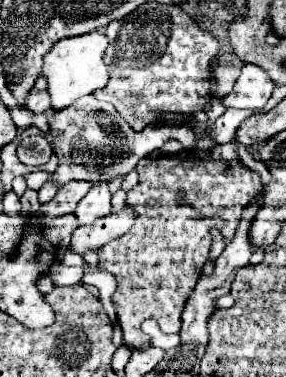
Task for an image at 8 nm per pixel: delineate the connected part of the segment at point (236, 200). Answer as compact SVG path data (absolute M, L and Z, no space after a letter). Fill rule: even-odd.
M218 145L214 151L208 151L208 153L182 151L176 155L160 155L158 159L152 159L152 161L142 159L138 163L140 183L132 191L128 191L128 205L136 207L138 223L126 235L102 245L98 251L98 259L100 259L98 265L110 271L118 281L114 305L116 305L116 315L124 333L126 347L132 347L132 349L150 347L150 339L140 329L140 325L142 321L152 317L158 321L164 333L180 331L180 315L182 315L184 303L190 297L198 277L202 275L202 265L206 263L210 245L212 245L212 237L210 237L212 223L208 223L208 233L204 231L204 225L200 233L200 227L194 221L214 219L214 225L230 225L230 233L234 233L240 219L240 209L244 209L244 205L248 205L248 201L252 201L252 197L260 193L260 187L262 187L260 177L240 163L236 149L238 145ZM180 189L184 189L188 195L184 205L178 205L176 201L176 195Z

